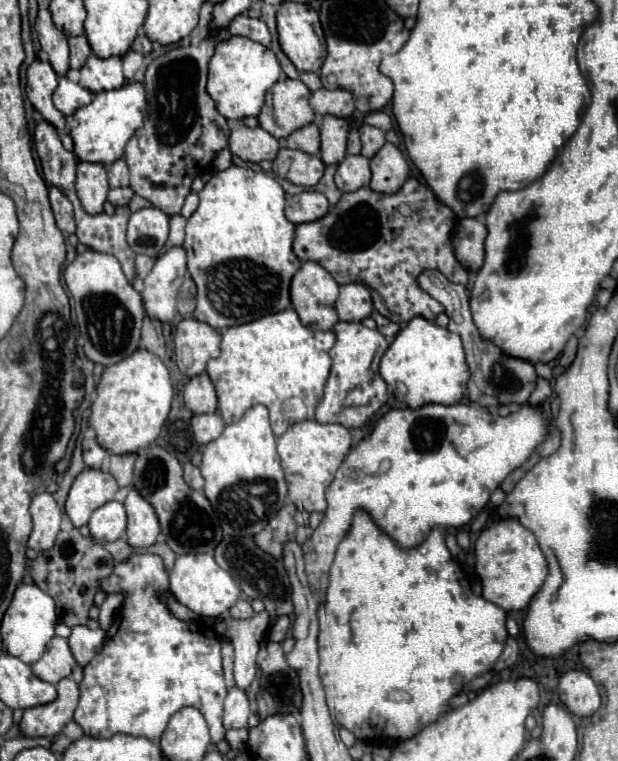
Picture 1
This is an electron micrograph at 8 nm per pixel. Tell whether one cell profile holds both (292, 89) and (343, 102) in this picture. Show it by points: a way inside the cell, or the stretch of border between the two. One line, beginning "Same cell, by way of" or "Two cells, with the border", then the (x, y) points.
Two cells, with the border (311, 92), (310, 106), (312, 107), (312, 110), (315, 112), (315, 115), (317, 117)

